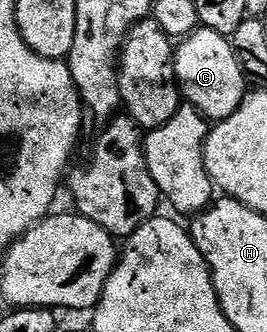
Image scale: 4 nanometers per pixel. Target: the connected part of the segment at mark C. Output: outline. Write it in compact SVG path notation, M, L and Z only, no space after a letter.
M198 27L196 32L180 41L175 48L173 65L182 97L210 122L231 118L246 98L245 69L237 60L230 37L221 36L215 30Z

